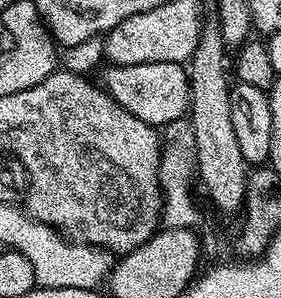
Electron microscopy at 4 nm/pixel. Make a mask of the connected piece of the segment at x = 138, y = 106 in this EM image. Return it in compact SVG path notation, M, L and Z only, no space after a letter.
M156 62L155 64L131 64L130 66L104 67L99 77L100 85L131 116L137 116L149 126L163 128L169 122L185 118L189 108L189 79L180 62Z

